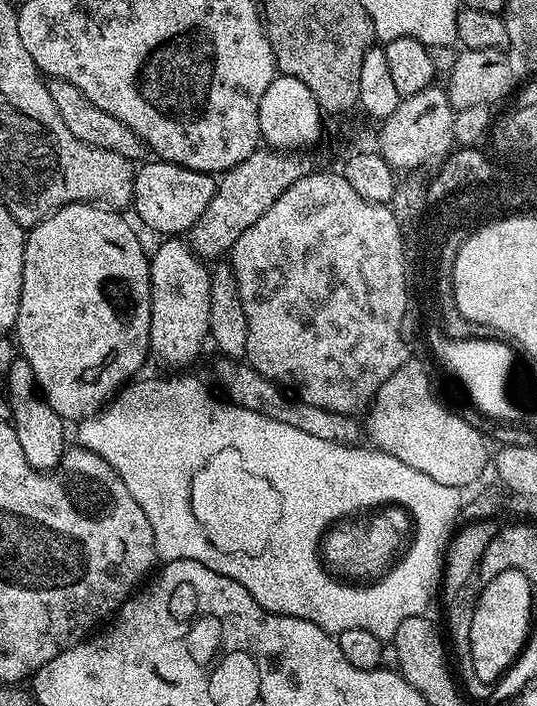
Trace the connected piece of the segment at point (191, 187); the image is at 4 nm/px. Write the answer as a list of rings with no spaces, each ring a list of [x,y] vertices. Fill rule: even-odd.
[[[153,159],[151,163],[145,163],[143,165],[145,168],[141,167],[136,173],[134,194],[130,205],[131,211],[136,211],[137,218],[150,231],[161,232],[161,237],[179,237],[181,234],[187,233],[188,229],[194,226],[194,222],[198,222],[198,218],[202,218],[202,210],[206,210],[206,206],[210,206],[210,198],[214,198],[214,190],[218,183],[217,177],[207,172],[183,168],[177,164],[167,164],[165,160]]]

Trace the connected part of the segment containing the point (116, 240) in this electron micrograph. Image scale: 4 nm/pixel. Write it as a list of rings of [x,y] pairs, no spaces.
[[[66,204],[32,227],[24,242],[22,298],[14,343],[34,370],[40,395],[65,422],[96,415],[150,356],[150,256],[144,253],[135,230],[120,216],[119,211],[98,204]]]

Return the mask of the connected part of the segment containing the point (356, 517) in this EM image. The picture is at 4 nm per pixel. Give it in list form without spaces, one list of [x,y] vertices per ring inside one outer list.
[[[374,502],[337,513],[318,533],[314,545],[317,568],[322,570],[324,577],[330,578],[331,583],[338,583],[347,592],[373,592],[408,561],[407,555],[419,535],[415,519],[415,512],[400,502]]]

